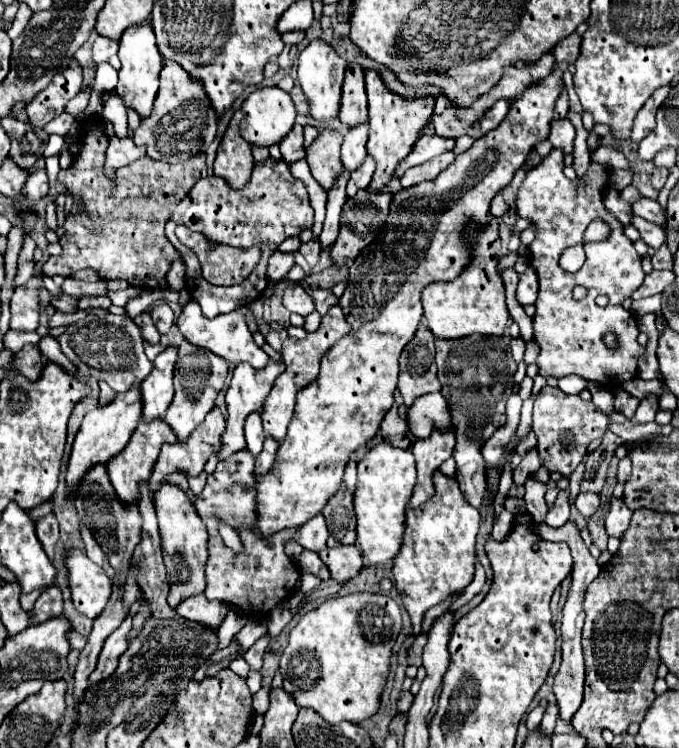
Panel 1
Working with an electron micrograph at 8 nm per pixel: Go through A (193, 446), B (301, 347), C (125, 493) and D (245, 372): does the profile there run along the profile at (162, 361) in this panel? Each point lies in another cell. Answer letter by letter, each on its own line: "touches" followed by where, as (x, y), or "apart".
A: apart
B: apart
C: touches (151, 419)
D: apart

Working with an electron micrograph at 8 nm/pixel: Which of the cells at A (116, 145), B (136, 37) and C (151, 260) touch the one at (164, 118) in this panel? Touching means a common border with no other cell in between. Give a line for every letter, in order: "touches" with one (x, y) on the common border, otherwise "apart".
A: touches (138, 144)
B: touches (157, 91)
C: touches (171, 162)

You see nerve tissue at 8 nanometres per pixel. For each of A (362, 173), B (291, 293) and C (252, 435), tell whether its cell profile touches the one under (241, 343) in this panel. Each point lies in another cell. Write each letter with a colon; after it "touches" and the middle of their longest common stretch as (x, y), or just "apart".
A: apart
B: apart
C: apart

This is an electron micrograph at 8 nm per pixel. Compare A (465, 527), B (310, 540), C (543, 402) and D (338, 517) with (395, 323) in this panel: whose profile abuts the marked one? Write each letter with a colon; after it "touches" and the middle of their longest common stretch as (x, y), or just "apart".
A: apart
B: touches (308, 520)
C: apart
D: touches (330, 496)

